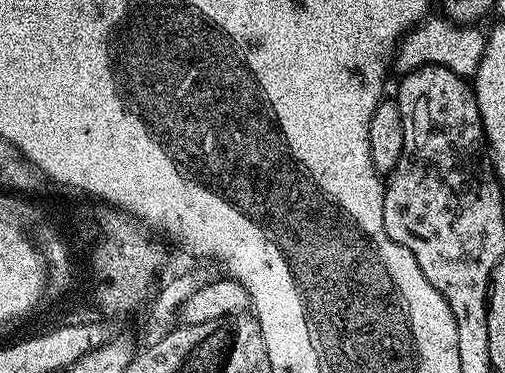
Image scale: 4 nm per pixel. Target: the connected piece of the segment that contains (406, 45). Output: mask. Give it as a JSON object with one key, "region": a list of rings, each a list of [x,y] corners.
{"region":[[[428,16],[417,26],[411,27],[399,40],[393,59],[394,69],[400,75],[412,74],[423,66],[444,66],[449,72],[457,72],[457,76],[471,80],[477,72],[477,64],[481,64],[481,56],[487,43],[484,31],[475,26],[459,26],[445,16]]]}

